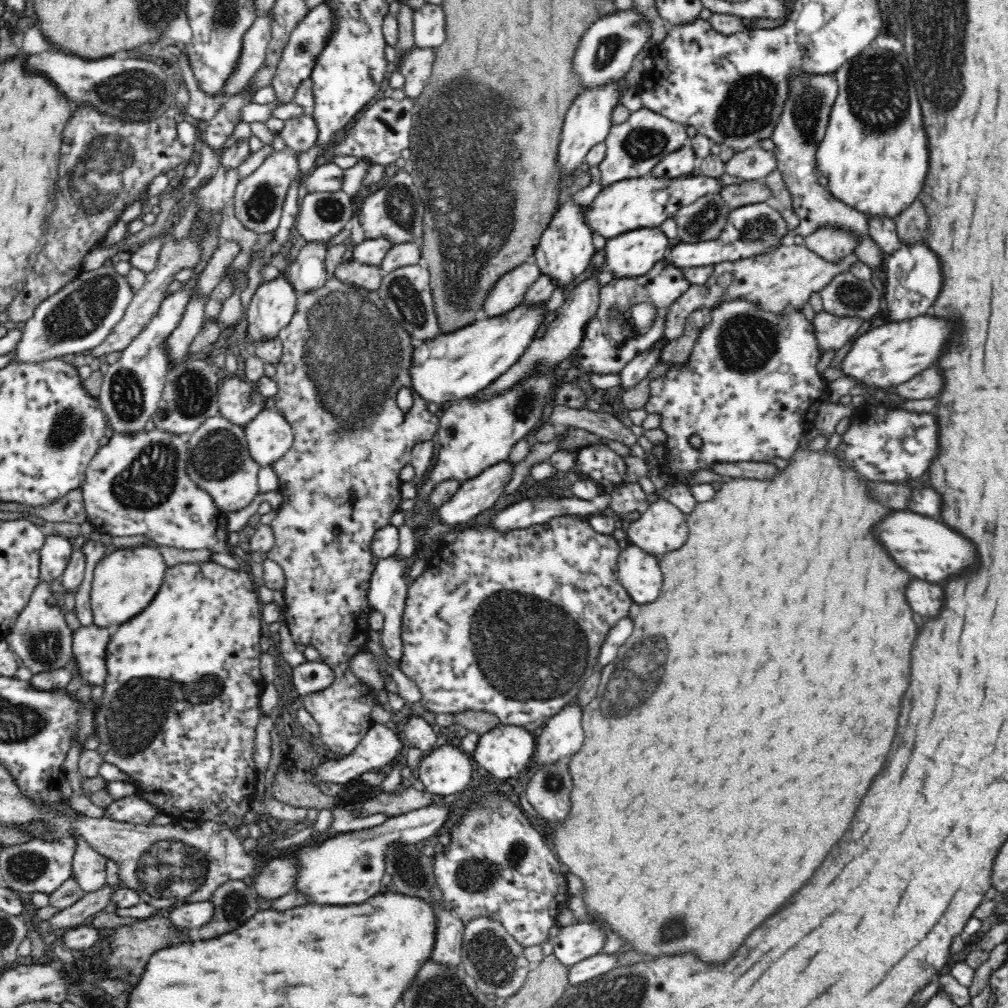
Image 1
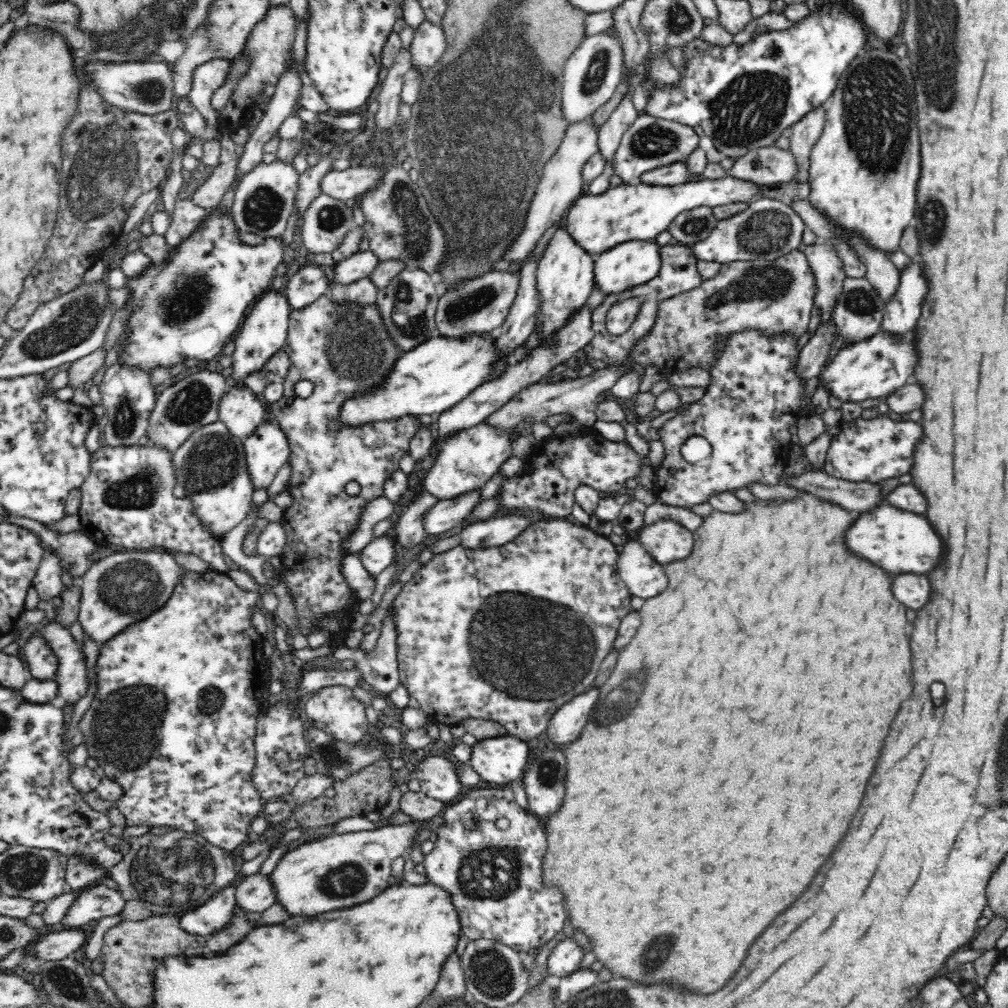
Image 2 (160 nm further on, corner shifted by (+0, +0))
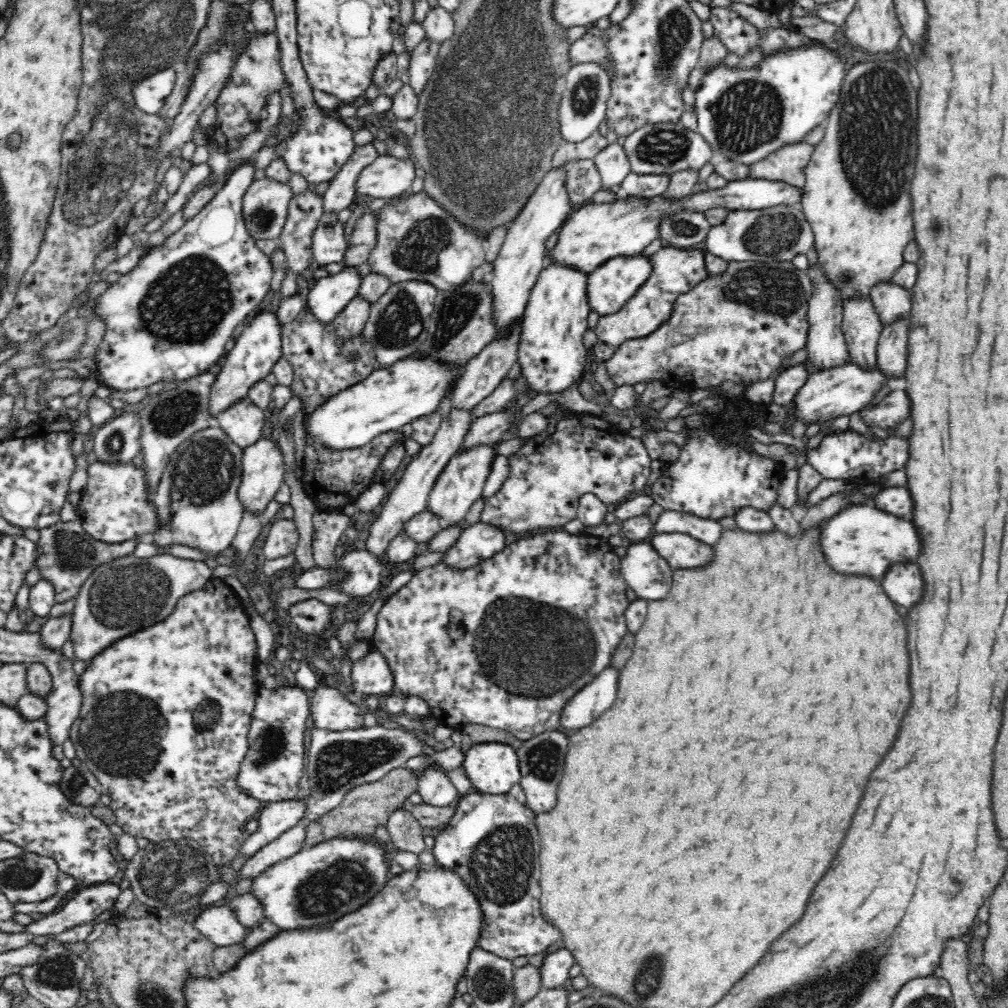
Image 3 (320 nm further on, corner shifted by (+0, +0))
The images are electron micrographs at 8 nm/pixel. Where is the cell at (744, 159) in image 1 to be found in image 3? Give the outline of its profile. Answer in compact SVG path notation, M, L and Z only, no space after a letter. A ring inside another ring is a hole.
M802 142L779 148L764 160L750 165L750 178L780 180L803 189L805 168L808 166L815 146Z

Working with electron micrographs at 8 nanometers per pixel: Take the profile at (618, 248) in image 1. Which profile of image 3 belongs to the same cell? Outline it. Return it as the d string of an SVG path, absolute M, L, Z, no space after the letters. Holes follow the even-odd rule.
M636 255L633 257L616 257L601 264L586 278L586 297L590 312L596 312L600 317L617 313L630 300L636 291L650 276L649 257Z

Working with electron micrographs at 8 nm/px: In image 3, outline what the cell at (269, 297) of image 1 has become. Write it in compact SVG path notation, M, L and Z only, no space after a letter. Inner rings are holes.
M259 310L255 318L247 323L234 347L227 352L222 363L215 369L216 380L210 386L210 398L208 398L210 417L216 419L238 400L246 399L253 384L264 380L272 372L276 361L282 357L281 333L282 328L276 319L276 313Z

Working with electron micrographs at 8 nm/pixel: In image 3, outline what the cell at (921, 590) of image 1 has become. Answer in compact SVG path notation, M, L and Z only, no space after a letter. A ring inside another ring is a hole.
M896 562L888 568L882 586L892 602L912 607L922 599L923 582L920 568L914 563Z

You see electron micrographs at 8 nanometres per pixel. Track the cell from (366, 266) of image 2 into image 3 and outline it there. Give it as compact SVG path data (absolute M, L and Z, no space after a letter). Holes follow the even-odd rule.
M348 266L336 275L313 281L307 294L307 310L322 325L333 320L357 296L361 279L355 269Z

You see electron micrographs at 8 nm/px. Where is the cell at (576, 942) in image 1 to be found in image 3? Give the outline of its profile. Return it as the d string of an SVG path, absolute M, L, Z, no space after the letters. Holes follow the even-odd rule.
M564 947L553 953L545 953L539 968L541 986L544 989L560 988L570 976L570 968L574 964L572 953Z

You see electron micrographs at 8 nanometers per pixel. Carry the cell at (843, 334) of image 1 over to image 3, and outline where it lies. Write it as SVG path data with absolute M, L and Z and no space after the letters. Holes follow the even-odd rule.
M805 362L782 370L774 381L774 391L770 399L770 404L785 405L792 403L794 396L802 385L808 380L808 376L812 373L807 368Z

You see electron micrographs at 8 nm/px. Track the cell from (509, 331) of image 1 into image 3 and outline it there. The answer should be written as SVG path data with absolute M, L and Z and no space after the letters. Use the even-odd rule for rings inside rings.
M412 356L390 367L377 368L362 382L330 396L318 408L306 414L303 422L305 436L312 437L330 451L365 447L375 436L398 432L405 424L410 424L420 416L436 412L444 398L444 391L455 386L450 384L450 380L460 378L461 368L426 358L414 359Z

